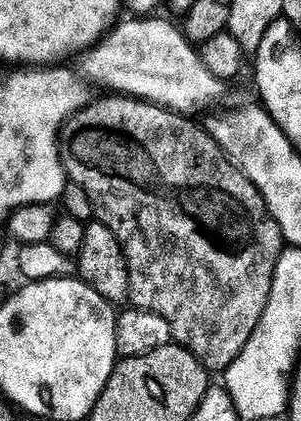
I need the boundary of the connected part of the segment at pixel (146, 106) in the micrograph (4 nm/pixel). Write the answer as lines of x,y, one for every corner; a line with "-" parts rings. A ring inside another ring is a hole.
127,95
106,96
108,97
102,97
99,101
98,98
91,100
89,105
85,105
73,117
69,118
60,130
60,156
67,178
73,184
75,181
90,196
90,201
94,204
94,213
98,216
95,218
114,232
114,237
122,251
125,268
128,270
129,304
133,308
143,309
168,319
168,323
172,327
174,341
177,344
181,345
183,349
187,349
189,353
195,353
202,366
209,369
211,374
225,374
229,365
244,351
248,339
252,339
252,335
268,307
268,299
272,295
274,276
278,266
276,249
284,249
284,238
282,235
260,235
260,239
256,239
256,237
226,237
226,215
258,215
258,211
250,211
250,207
246,205
248,201
234,195
232,191
220,191
220,189
214,189
214,183
206,183
206,136
211,133
209,128
200,127
196,122
189,121
188,118
182,117
186,115
181,112
151,104
149,101
138,100
136,97
-
256,241
260,243
260,245
256,245
256,251
250,251
250,249
224,249
226,253
234,253
234,255
242,253
242,257
244,257
244,253
248,253
248,259
240,259
240,261
234,259
232,261
232,257
226,257
226,255
218,253
218,251
222,251
222,245
254,245

